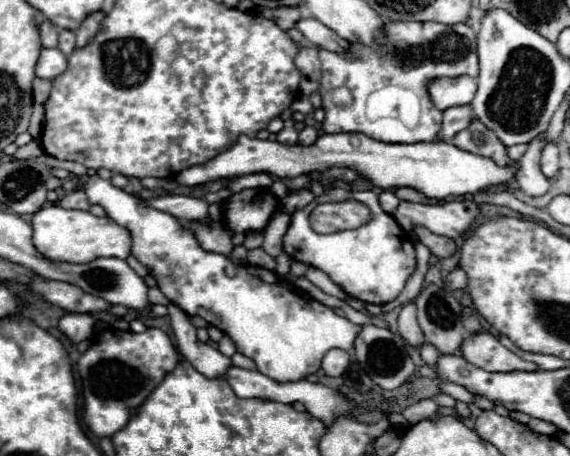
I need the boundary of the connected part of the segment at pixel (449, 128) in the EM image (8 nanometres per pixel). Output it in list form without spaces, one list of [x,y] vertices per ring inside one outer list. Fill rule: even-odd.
[[[469,105],[449,107],[447,111],[443,111],[443,129],[439,133],[439,139],[449,141],[455,133],[469,127],[471,121],[473,121],[473,117],[471,117],[471,107]]]

